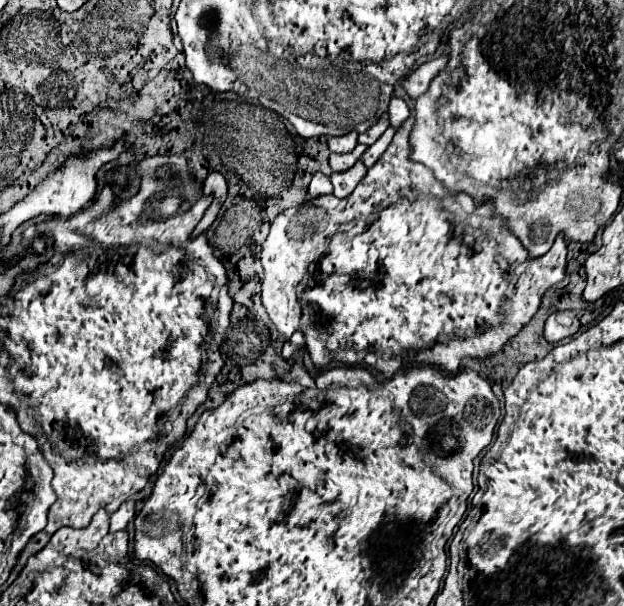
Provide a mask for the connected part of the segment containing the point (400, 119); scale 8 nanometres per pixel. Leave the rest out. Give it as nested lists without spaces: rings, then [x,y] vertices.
[[[391,98],[391,102],[389,102],[389,120],[391,120],[391,126],[393,128],[399,128],[407,118],[409,118],[409,108],[407,108],[407,104],[405,104],[405,100],[403,98]]]

